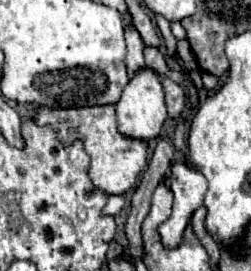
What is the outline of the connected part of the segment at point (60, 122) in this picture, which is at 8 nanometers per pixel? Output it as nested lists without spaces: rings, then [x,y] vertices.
[[[40,106],[34,114],[38,126],[50,126],[54,136],[62,144],[80,140],[86,154],[90,156],[90,180],[102,194],[126,194],[130,192],[142,170],[148,166],[148,144],[130,140],[116,130],[116,112],[114,106],[90,106],[90,108],[46,108]]]

